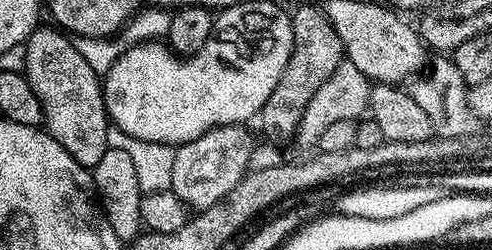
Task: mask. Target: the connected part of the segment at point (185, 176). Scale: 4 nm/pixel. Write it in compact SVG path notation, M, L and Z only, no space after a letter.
M223 125L212 129L199 139L176 146L175 171L171 171L171 189L183 204L193 211L200 211L219 203L227 191L239 183L243 168L249 161L248 128L240 125Z

